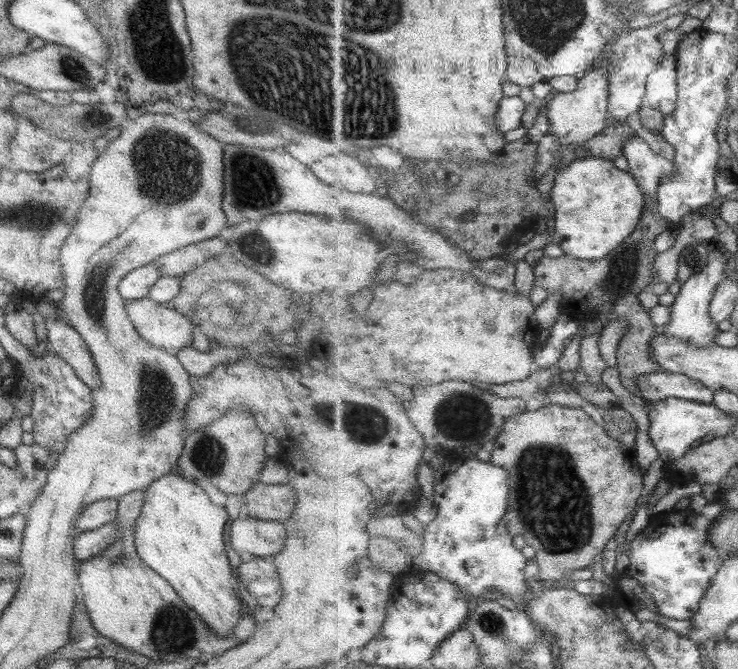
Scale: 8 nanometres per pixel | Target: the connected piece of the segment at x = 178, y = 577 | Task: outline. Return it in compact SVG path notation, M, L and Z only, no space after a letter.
M175 471L153 480L143 489L143 503L139 509L139 516L134 522L134 546L143 564L163 577L175 589L185 605L189 606L193 612L197 612L207 626L213 626L213 630L219 636L233 633L237 621L243 616L243 608L247 608L233 594L235 590L231 588L231 582L229 582L235 576L232 576L227 555L223 550L221 534L225 528L225 522L227 522L227 511L209 501L203 488L192 481L184 480Z

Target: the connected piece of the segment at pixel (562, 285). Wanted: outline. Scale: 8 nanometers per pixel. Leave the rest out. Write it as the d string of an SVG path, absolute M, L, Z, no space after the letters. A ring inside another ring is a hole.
M645 196L645 200L644 216L637 229L613 252L609 252L605 259L581 260L567 254L560 258L550 258L545 254L534 268L535 286L545 287L549 291L549 296L553 293L563 295L561 312L568 313L577 322L578 332L585 329L586 323L594 322L602 311L609 311L608 323L627 319L627 333L617 348L617 370L621 374L623 386L640 397L637 378L662 370L661 365L651 355L652 341L658 336L659 327L653 323L650 310L641 302L640 296L641 292L648 290L653 281L657 236L673 230L662 218L657 199L651 202Z

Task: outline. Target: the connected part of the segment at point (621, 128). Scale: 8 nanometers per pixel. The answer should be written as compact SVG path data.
M613 117L606 118L606 121L608 123L605 130L601 130L596 137L586 140L583 146L591 157L612 160L617 156L623 156L625 142L635 134L625 121Z

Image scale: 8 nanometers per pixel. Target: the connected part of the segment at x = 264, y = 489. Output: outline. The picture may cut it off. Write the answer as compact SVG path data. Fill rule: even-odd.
M255 483L241 494L244 515L259 520L281 521L289 518L297 496L290 484Z

